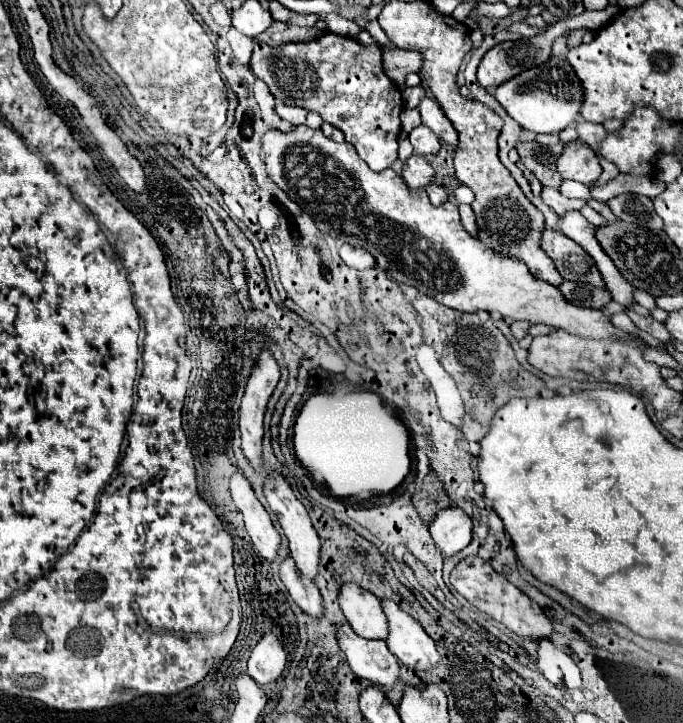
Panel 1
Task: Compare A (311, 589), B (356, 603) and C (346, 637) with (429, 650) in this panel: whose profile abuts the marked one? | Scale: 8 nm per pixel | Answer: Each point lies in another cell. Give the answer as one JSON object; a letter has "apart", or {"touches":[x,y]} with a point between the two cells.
{"A":"apart","B":{"touches":[385,618]},"C":{"touches":[391,651]}}

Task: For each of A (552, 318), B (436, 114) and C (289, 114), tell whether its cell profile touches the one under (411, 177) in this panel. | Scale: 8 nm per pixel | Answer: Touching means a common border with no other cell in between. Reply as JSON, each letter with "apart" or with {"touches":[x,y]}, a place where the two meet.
{"A":{"touches":[409,186]},"B":"apart","C":"apart"}

